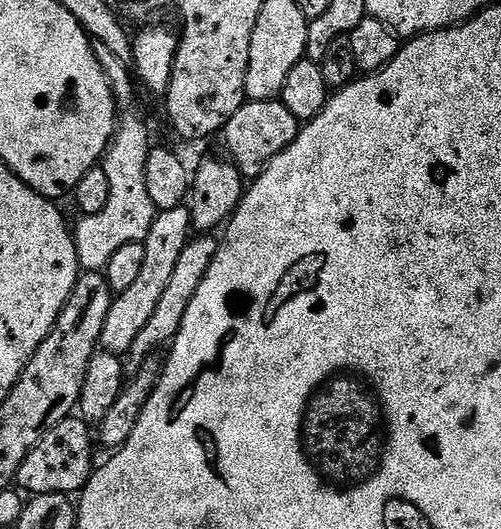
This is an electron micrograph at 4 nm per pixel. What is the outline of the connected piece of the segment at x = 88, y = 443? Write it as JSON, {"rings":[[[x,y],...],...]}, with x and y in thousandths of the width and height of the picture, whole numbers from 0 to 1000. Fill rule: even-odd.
{"rings":[[[142,783],[128,798],[120,798],[48,866],[32,902],[32,915],[46,932],[60,938],[78,938],[80,934],[134,934],[162,932],[180,907],[192,883],[188,870],[188,847],[192,849],[192,832],[184,822],[184,809],[174,796]]]}

